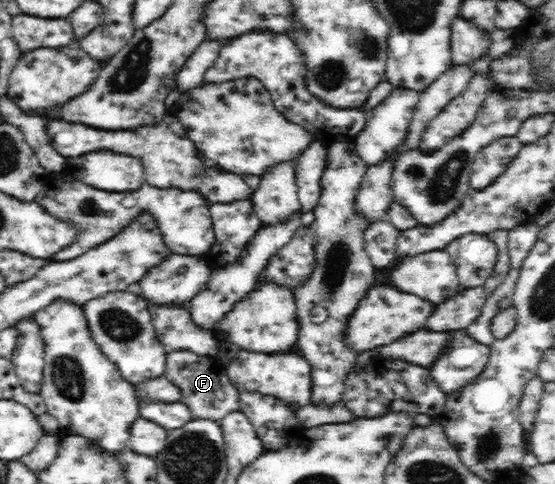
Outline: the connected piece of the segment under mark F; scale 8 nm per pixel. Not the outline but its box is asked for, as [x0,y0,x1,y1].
[164,351,239,423]

